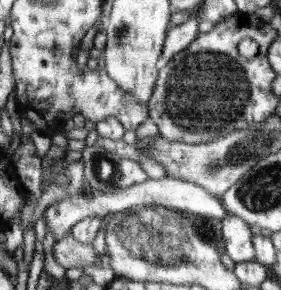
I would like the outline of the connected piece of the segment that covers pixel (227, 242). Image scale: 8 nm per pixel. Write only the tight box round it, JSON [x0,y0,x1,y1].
[222,213,255,264]

